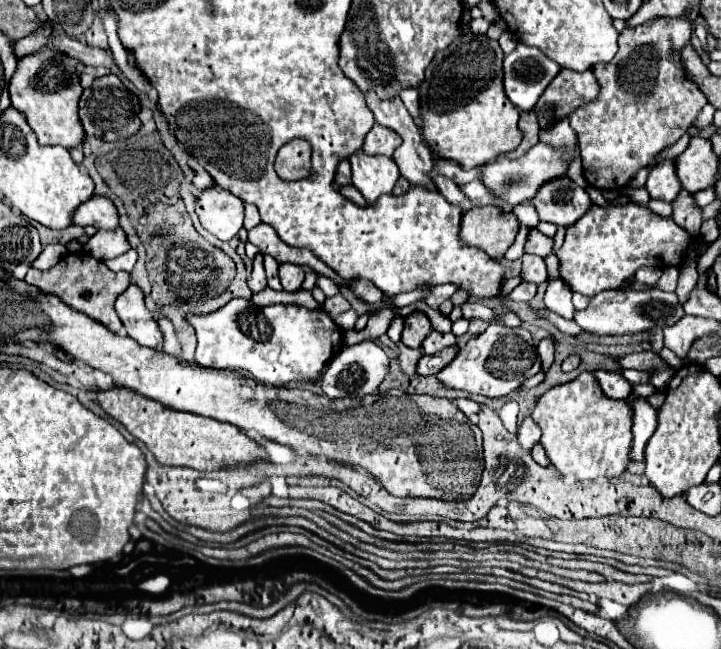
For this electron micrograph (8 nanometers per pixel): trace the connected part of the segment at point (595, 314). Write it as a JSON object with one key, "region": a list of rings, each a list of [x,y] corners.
{"region":[[[607,290],[589,300],[585,310],[575,310],[573,320],[581,326],[581,330],[597,336],[625,336],[647,332],[655,326],[671,326],[683,316],[683,308],[677,302],[677,294],[663,290]]]}

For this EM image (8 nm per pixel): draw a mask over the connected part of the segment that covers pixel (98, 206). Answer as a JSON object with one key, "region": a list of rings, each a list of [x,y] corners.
{"region":[[[103,196],[89,198],[71,216],[73,224],[95,226],[95,228],[105,228],[105,230],[117,228],[117,220],[119,220],[119,214],[117,214],[113,202]]]}

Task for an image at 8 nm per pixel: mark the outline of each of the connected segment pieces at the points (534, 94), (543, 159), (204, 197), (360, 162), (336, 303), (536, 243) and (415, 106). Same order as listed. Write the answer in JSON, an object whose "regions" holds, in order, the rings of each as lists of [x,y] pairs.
{"regions":[[[[517,44],[517,48],[503,60],[505,92],[521,112],[527,112],[535,106],[559,70],[561,66],[543,56],[543,52]]],[[[539,142],[527,154],[523,154],[517,160],[499,158],[499,160],[495,160],[491,164],[485,164],[483,166],[483,182],[487,184],[487,188],[495,190],[499,200],[503,200],[507,204],[523,204],[531,196],[535,196],[535,192],[537,192],[539,184],[543,184],[543,180],[563,176],[565,172],[567,172],[567,164],[559,158],[559,154],[549,144]]],[[[213,186],[197,194],[195,212],[205,230],[219,240],[231,240],[243,226],[244,202],[227,190]]],[[[359,150],[349,158],[349,164],[353,170],[353,186],[369,204],[383,194],[391,194],[395,182],[399,180],[399,168],[387,156],[367,156]]],[[[337,294],[337,296],[333,296],[333,298],[327,298],[325,304],[323,304],[323,310],[325,310],[331,318],[341,316],[341,314],[347,312],[349,308],[351,308],[351,304],[349,304],[341,294]]],[[[533,228],[533,230],[529,232],[527,244],[525,244],[525,252],[537,254],[537,256],[545,258],[545,256],[549,256],[549,254],[553,252],[553,238],[543,236],[537,228]]],[[[407,88],[407,92],[401,92],[399,98],[403,100],[403,106],[409,110],[409,114],[413,118],[421,118],[421,112],[419,112],[419,92],[415,88]]]]}

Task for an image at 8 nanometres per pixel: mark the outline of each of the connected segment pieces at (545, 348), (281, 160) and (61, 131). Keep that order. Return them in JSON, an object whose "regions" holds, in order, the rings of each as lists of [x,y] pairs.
{"regions":[[[[549,338],[541,340],[539,346],[537,346],[537,354],[539,354],[539,360],[541,360],[541,370],[543,372],[547,372],[553,364],[553,348],[555,348],[553,340],[549,340]]],[[[291,140],[275,160],[275,172],[281,180],[303,180],[311,174],[311,146],[305,140]]],[[[41,50],[19,58],[19,68],[9,84],[11,106],[23,110],[39,144],[59,144],[67,150],[83,146],[87,134],[77,116],[77,102],[83,92],[79,80],[79,60],[57,50]]]]}

